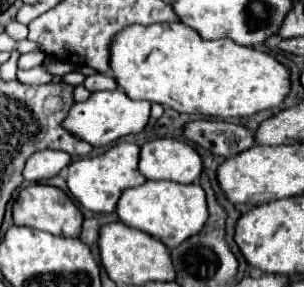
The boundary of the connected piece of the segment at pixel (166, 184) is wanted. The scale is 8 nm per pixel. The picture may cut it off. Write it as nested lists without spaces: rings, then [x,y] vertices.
[[[147,181],[139,187],[125,189],[117,203],[117,213],[125,225],[157,237],[169,249],[199,233],[209,217],[205,191],[197,183],[177,185],[175,181]]]

